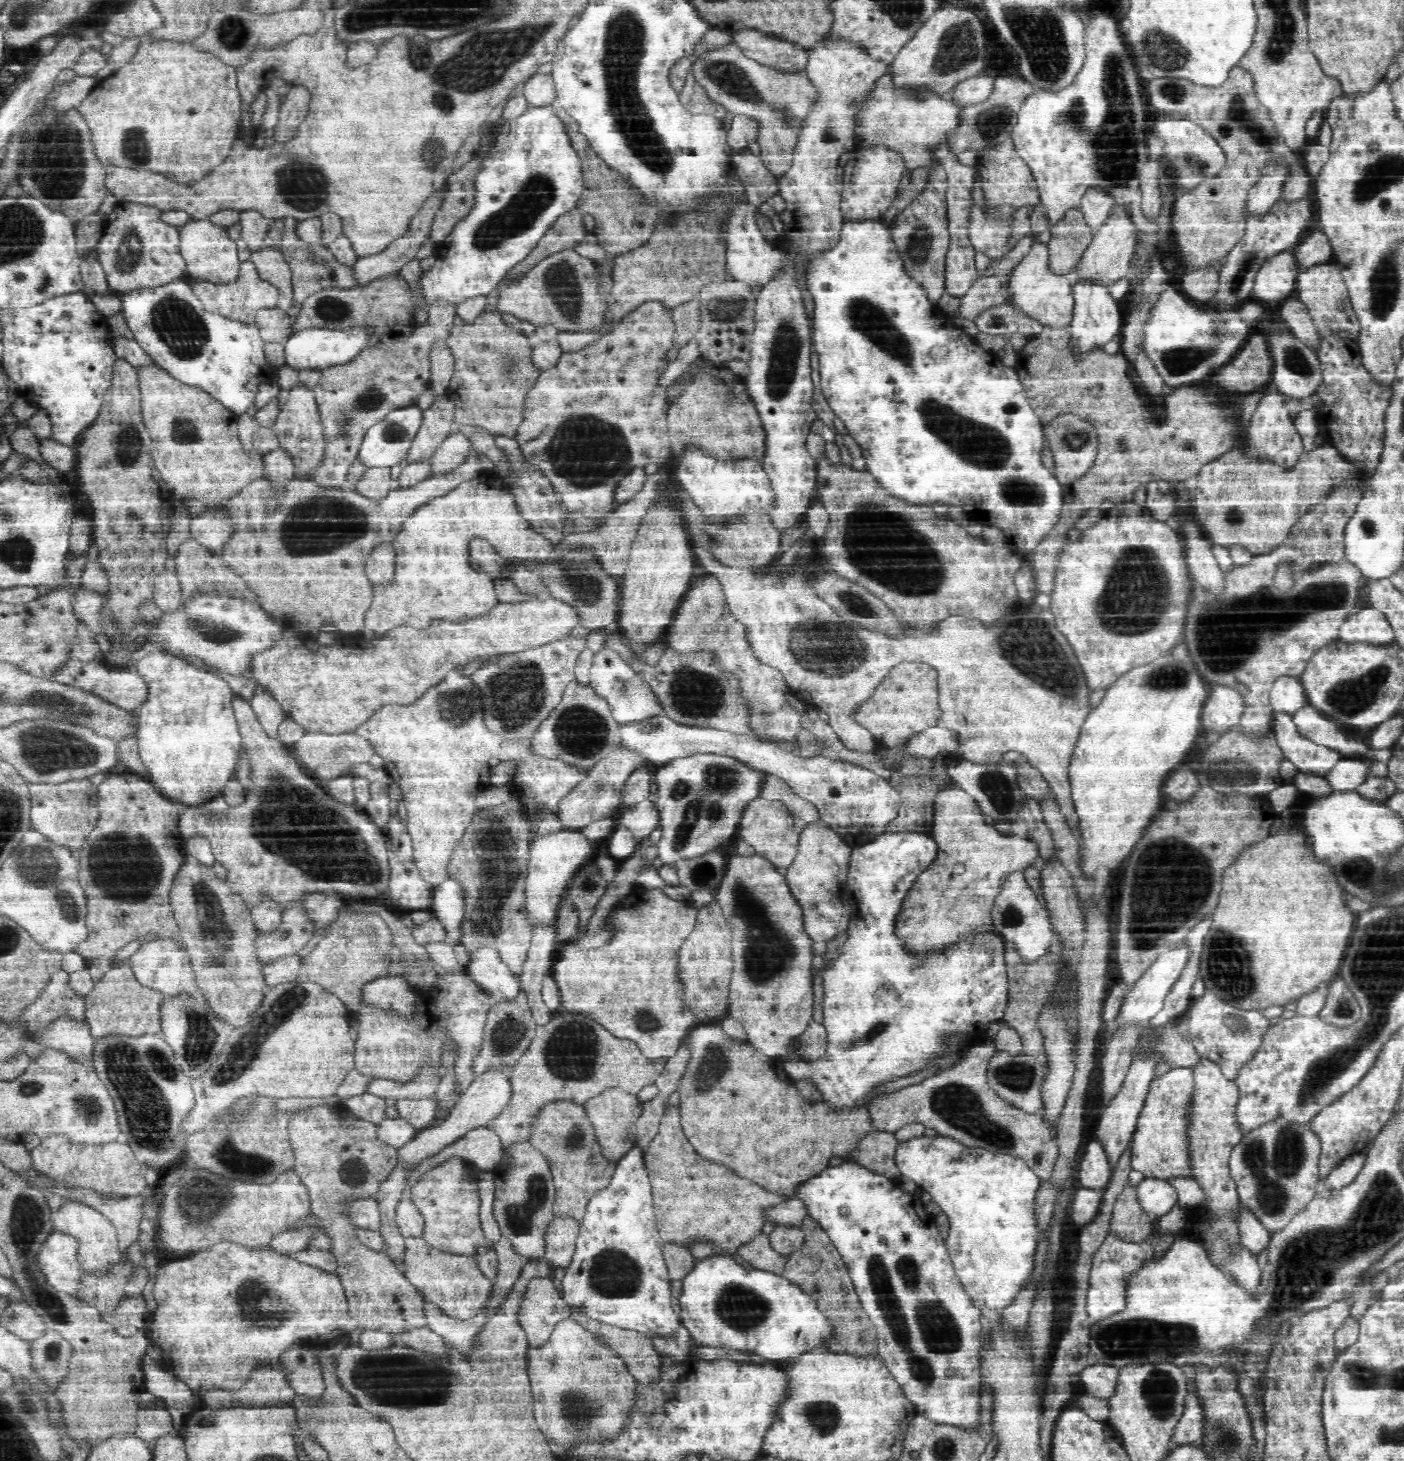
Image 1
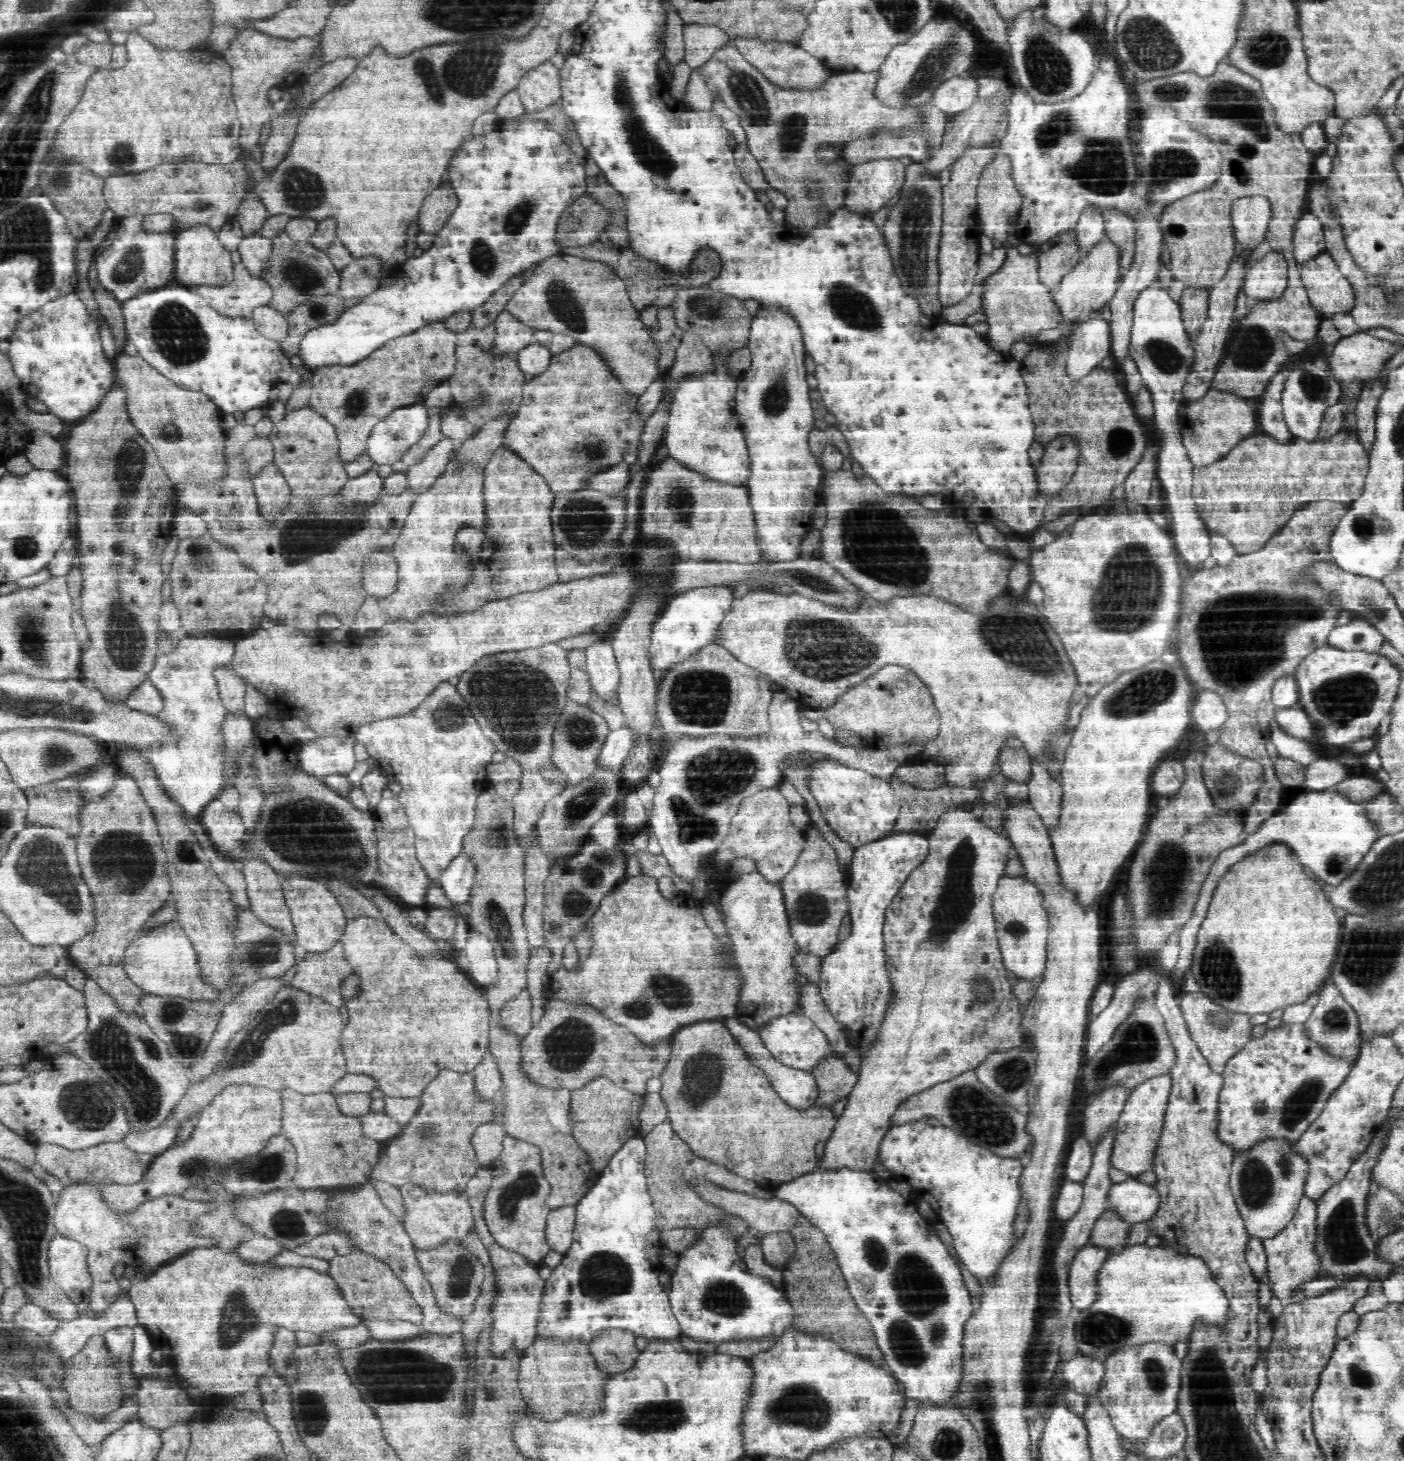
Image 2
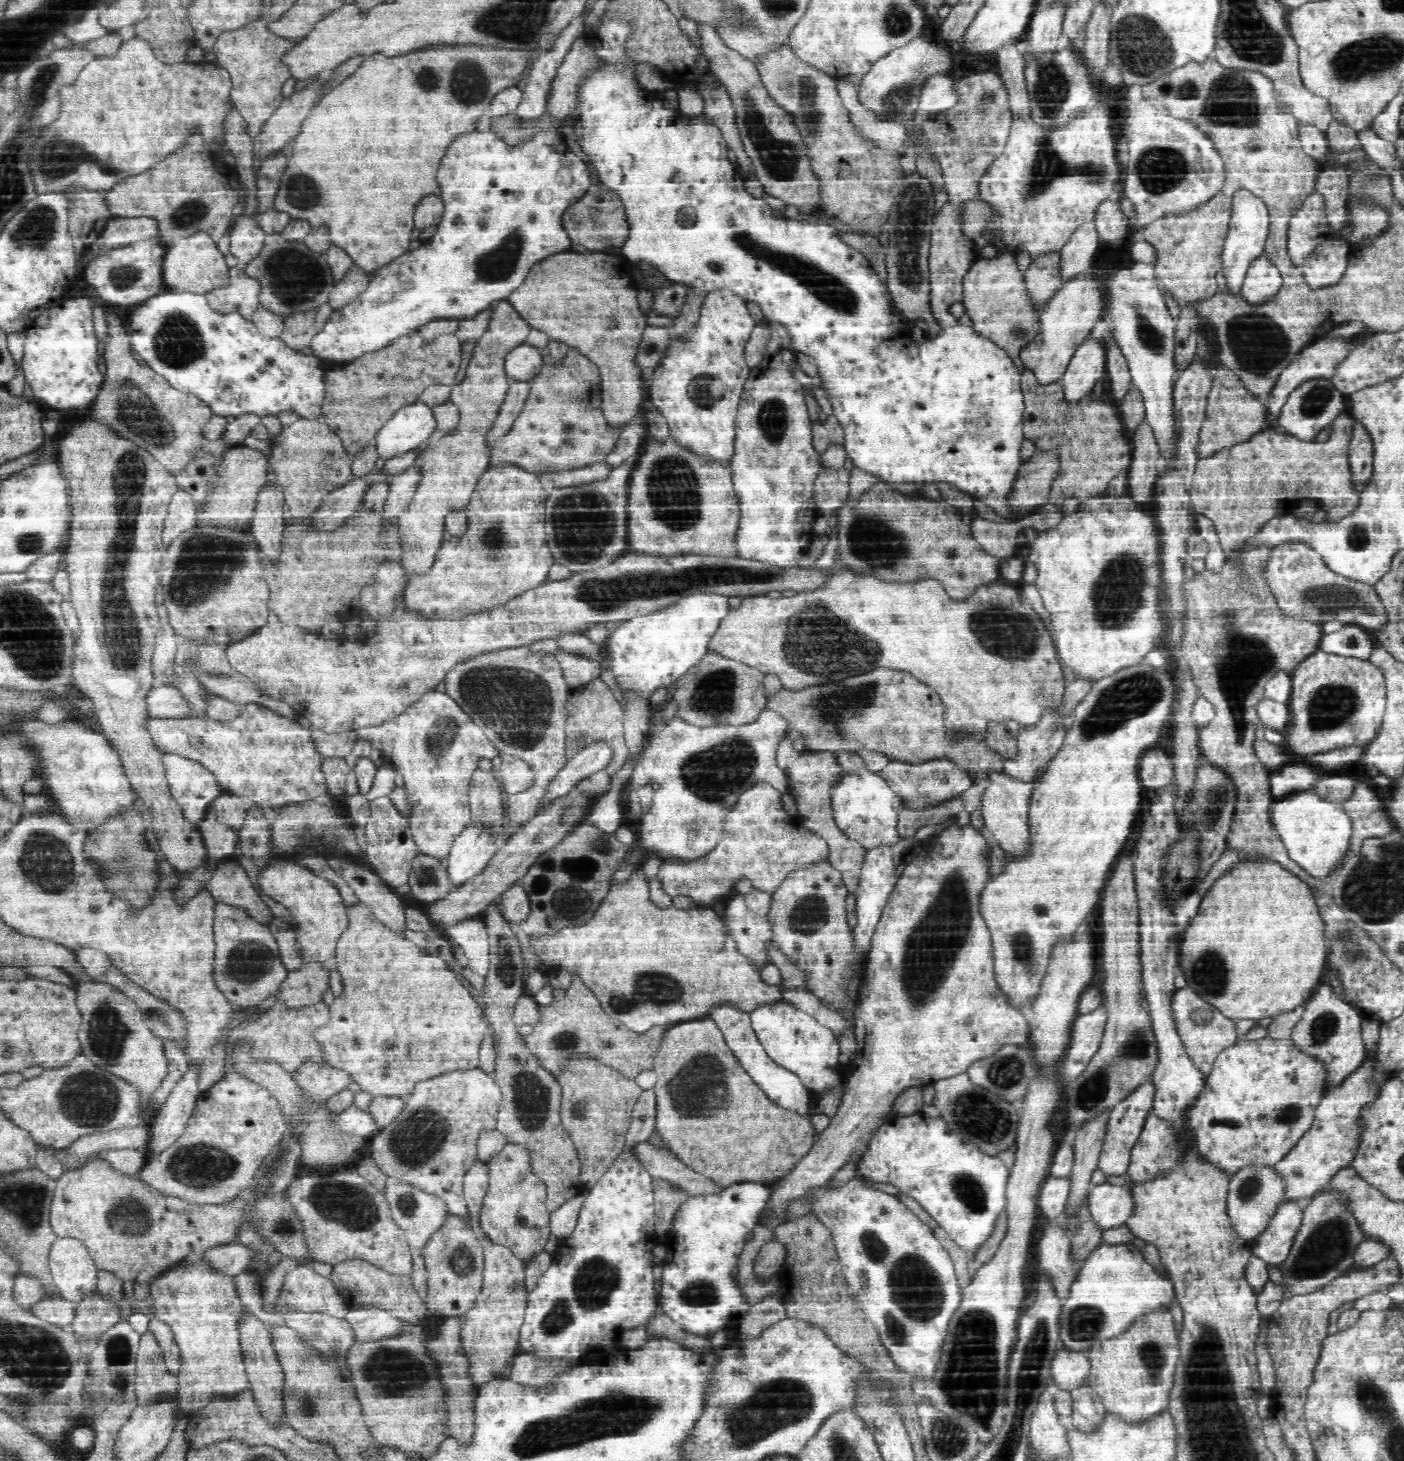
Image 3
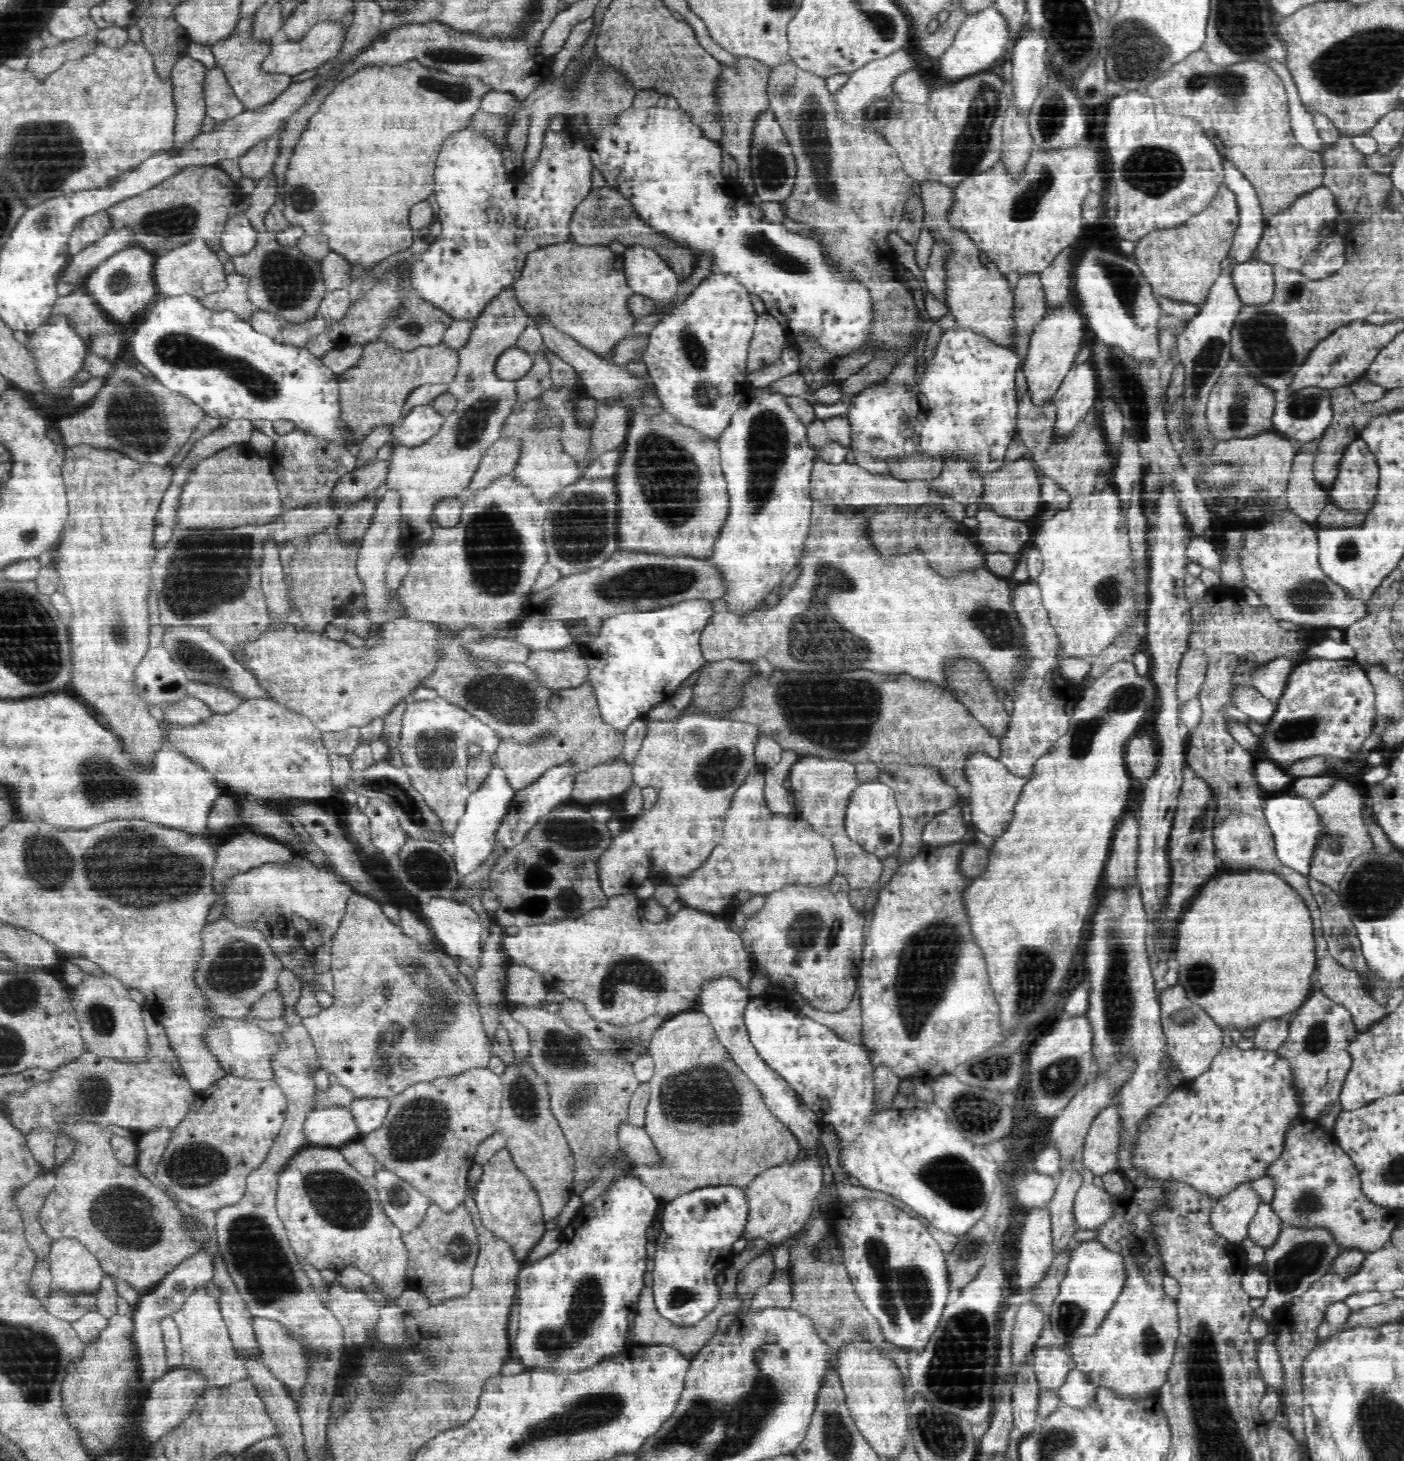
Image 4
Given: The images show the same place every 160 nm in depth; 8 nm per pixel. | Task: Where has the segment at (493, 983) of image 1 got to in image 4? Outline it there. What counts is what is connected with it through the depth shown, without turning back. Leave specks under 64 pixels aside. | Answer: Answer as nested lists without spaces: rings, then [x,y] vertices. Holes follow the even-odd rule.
[[[433,898],[429,903],[421,905],[421,914],[432,927],[434,939],[443,945],[449,955],[461,956],[472,962],[481,960],[484,954],[482,923],[480,923],[480,916],[470,907],[470,904],[458,904],[450,899]]]

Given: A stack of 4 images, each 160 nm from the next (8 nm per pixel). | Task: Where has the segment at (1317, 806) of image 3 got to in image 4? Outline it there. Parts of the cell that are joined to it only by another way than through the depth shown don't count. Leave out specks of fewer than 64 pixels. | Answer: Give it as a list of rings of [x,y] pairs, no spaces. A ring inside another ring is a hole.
[[[1293,791],[1271,795],[1266,801],[1265,818],[1275,836],[1278,858],[1298,872],[1309,876],[1316,862],[1321,840],[1328,835],[1328,821],[1317,810],[1317,804]]]

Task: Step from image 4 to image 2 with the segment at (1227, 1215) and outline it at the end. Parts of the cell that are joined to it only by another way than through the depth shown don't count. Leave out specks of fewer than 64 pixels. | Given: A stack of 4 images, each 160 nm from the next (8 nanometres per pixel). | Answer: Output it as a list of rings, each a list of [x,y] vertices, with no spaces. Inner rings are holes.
[[[1268,1136],[1235,1153],[1229,1186],[1249,1236],[1270,1238],[1288,1226],[1305,1198],[1310,1171],[1309,1157],[1298,1150],[1298,1142],[1290,1141],[1286,1136]]]

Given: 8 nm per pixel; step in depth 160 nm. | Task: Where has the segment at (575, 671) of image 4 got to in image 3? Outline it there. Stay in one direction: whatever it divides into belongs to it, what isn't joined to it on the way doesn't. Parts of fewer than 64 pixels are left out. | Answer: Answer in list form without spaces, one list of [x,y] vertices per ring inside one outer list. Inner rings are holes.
[[[564,650],[555,653],[555,655],[558,661],[561,662],[570,690],[587,684],[591,680],[598,678],[601,674],[601,664],[591,662],[582,655],[572,654]]]

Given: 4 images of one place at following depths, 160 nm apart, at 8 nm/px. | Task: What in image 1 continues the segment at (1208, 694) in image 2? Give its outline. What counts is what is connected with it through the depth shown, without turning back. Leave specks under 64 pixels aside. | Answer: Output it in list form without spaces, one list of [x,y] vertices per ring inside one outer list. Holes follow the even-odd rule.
[[[1211,684],[1201,724],[1207,730],[1225,733],[1240,722],[1246,707],[1245,696],[1237,687]]]

